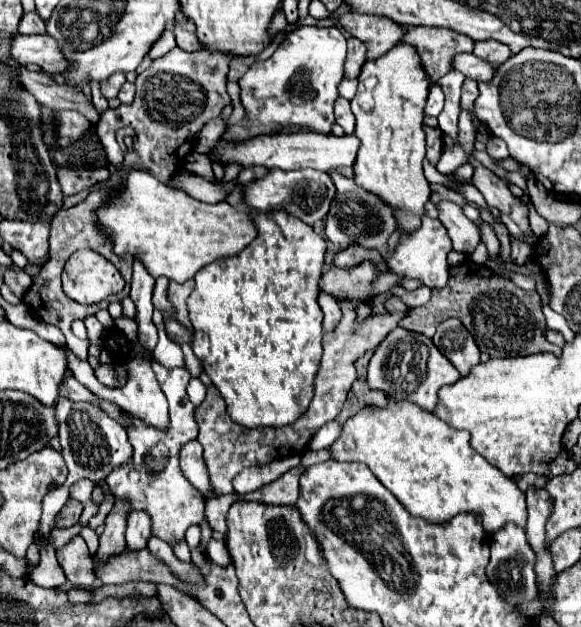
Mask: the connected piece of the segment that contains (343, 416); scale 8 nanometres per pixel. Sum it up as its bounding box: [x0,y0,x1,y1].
[337,353,387,425]

